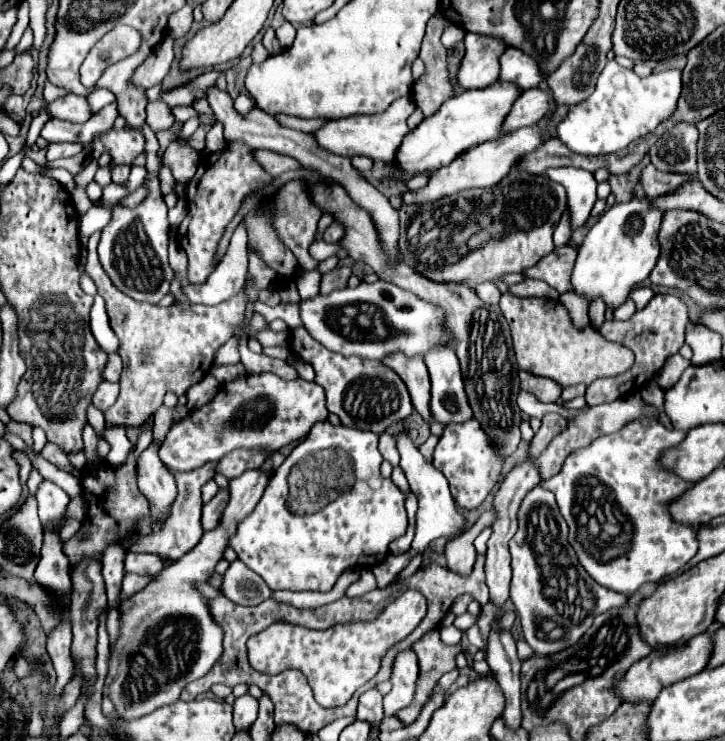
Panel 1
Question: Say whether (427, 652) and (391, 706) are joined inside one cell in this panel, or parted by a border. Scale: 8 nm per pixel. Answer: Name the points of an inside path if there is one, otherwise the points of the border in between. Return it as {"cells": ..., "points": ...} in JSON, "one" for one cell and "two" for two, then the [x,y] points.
{"cells":"two","points":[[397,716],[402,709],[405,709],[412,703],[416,692],[419,663],[417,655],[411,650]]}

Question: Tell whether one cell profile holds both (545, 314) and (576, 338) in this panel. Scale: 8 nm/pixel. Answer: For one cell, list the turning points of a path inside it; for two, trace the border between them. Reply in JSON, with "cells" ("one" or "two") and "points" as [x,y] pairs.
{"cells":"one","points":[[560,326]]}

